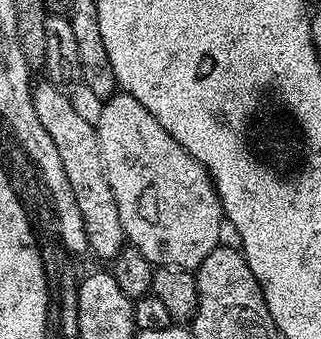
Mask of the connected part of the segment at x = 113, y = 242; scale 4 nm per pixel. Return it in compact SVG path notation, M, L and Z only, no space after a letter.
M47 79L41 80L41 85L37 84L32 90L34 111L38 111L38 119L42 127L46 127L46 135L54 139L58 155L62 155L66 179L70 179L70 187L74 187L74 199L78 199L78 211L82 211L89 250L108 263L122 252L126 244L122 219L118 219L118 203L114 203L114 191L110 191L110 183L106 179L106 167L102 163L102 147L98 143L95 124L87 121L64 93L67 92L61 86L52 85Z

